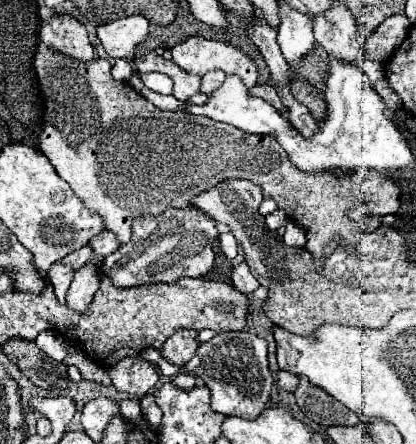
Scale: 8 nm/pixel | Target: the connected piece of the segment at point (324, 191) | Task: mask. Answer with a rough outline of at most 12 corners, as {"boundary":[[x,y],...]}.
{"boundary":[[38,44],[40,150],[126,244],[248,178],[318,260],[392,176],[302,172],[274,136],[158,110]]}

